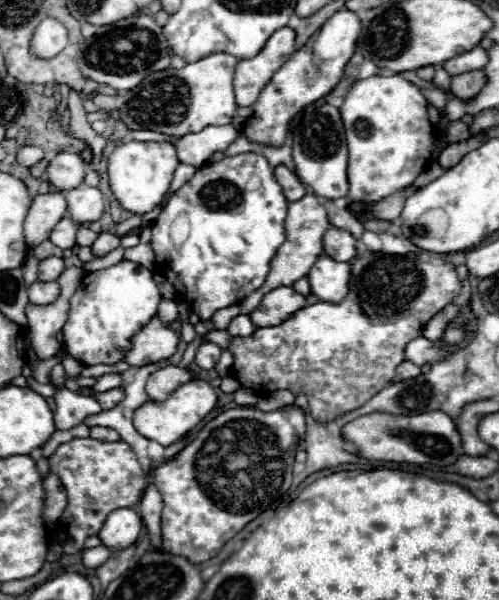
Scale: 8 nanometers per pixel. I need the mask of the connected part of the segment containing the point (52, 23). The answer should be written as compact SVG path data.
M47 17L41 21L41 25L35 29L33 41L31 41L31 53L35 57L55 57L59 51L63 51L67 45L67 29L57 21Z

